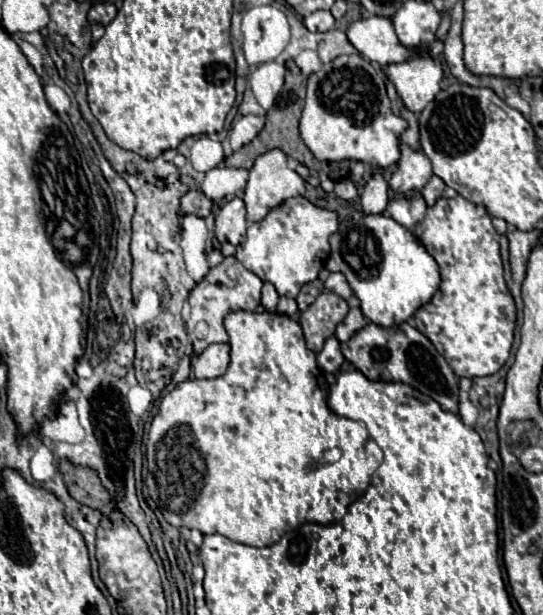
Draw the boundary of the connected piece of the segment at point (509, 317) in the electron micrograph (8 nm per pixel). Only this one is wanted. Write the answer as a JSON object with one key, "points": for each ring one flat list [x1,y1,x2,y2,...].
{"points":[[462,196,440,198,434,208,428,208,426,218,414,228,414,236,436,260,442,276,440,288,434,298,414,314,416,328,434,344,434,348,446,358,446,362,458,376,476,378,496,374,510,356,512,334,516,326,516,308,502,276,498,246,500,236,496,234,486,208,472,204]]}

